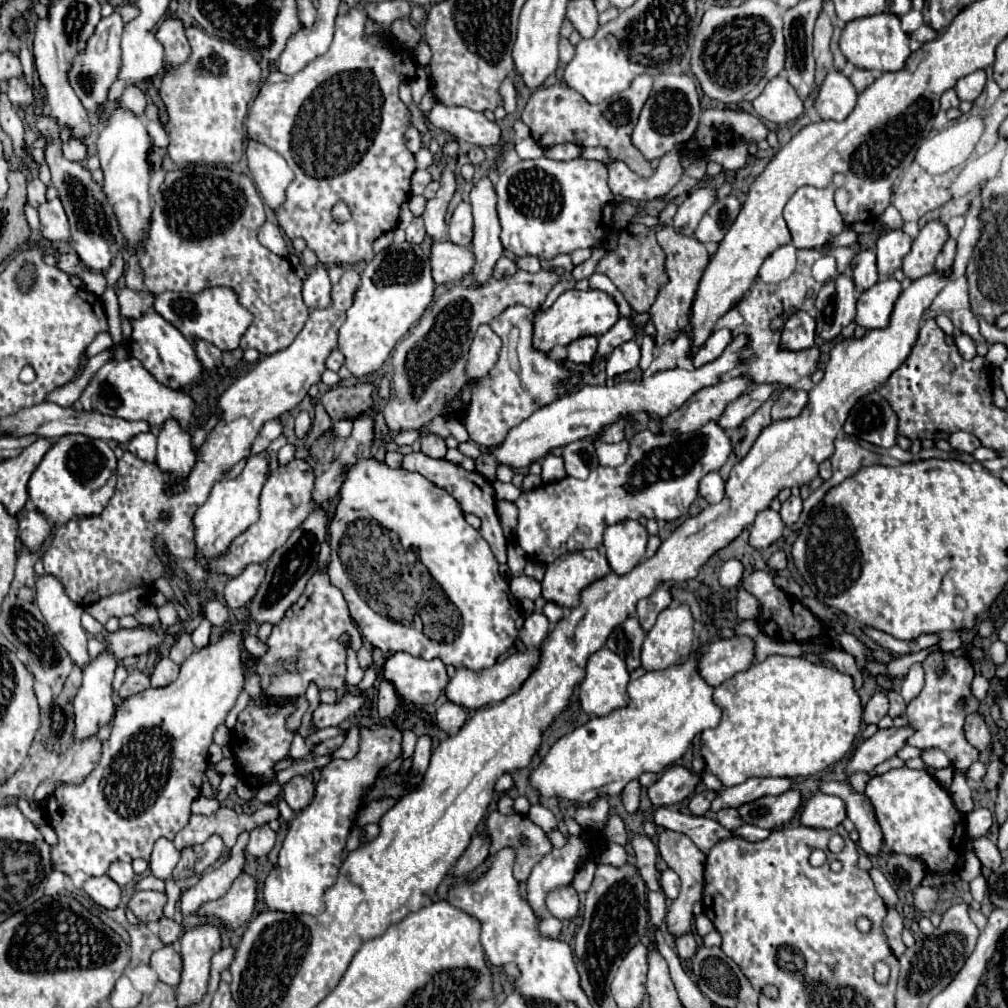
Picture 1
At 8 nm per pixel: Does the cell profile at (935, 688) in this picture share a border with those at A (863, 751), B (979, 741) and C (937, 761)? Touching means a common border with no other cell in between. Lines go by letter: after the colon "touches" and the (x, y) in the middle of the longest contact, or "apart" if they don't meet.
A: touches (913, 730)
B: touches (964, 732)
C: touches (943, 752)

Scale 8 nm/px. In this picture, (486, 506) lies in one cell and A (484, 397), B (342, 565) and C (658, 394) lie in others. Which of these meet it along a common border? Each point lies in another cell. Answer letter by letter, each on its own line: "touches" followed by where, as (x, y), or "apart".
A: apart
B: touches (437, 486)
C: touches (483, 475)

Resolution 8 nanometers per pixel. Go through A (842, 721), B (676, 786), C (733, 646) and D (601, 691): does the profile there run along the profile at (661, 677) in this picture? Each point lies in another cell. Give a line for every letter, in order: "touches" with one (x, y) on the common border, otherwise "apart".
A: touches (720, 714)
B: touches (667, 767)
C: touches (699, 673)
D: touches (617, 707)

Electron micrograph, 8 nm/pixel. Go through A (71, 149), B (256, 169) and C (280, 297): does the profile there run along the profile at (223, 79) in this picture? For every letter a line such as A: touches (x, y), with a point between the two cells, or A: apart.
A: apart
B: touches (244, 148)
C: touches (203, 163)

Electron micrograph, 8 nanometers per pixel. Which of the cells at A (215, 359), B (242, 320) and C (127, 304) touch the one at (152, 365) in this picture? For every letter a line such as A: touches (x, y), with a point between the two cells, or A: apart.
A: touches (197, 357)
B: touches (171, 324)
C: touches (141, 315)

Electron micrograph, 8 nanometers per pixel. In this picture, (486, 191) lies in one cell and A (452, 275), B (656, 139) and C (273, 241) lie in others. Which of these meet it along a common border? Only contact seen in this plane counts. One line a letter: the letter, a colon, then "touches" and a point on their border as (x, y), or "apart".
A: touches (474, 261)
B: apart
C: apart

